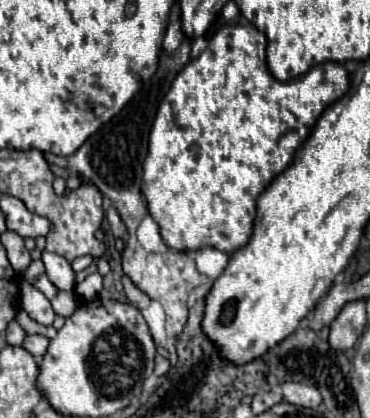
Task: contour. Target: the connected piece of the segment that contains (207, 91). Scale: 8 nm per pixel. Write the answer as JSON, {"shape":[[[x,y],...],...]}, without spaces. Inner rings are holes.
{"shape":[[[225,25],[221,27],[207,43],[207,49],[197,55],[195,59],[191,59],[183,71],[177,75],[177,79],[173,81],[171,89],[167,91],[167,95],[163,97],[159,109],[157,109],[157,115],[155,115],[155,121],[153,121],[153,127],[151,127],[151,135],[149,135],[149,155],[143,163],[143,183],[141,183],[141,191],[147,199],[147,209],[151,213],[151,217],[159,223],[159,229],[161,229],[161,237],[163,241],[171,247],[171,249],[177,249],[177,251],[197,251],[201,247],[215,247],[215,249],[221,249],[225,253],[233,253],[237,251],[239,247],[243,247],[249,237],[251,237],[251,231],[253,231],[253,217],[257,213],[255,209],[255,201],[257,197],[263,193],[263,189],[271,183],[273,177],[277,177],[279,173],[283,173],[289,163],[293,161],[293,155],[295,151],[305,143],[305,139],[309,137],[313,125],[317,123],[317,119],[321,117],[321,113],[337,99],[341,99],[349,89],[349,73],[347,69],[341,65],[341,63],[333,63],[333,61],[327,61],[327,63],[321,63],[321,65],[315,65],[311,67],[305,77],[299,77],[291,83],[281,83],[277,81],[269,69],[267,69],[267,63],[265,63],[265,35],[255,27],[255,25]]]}

